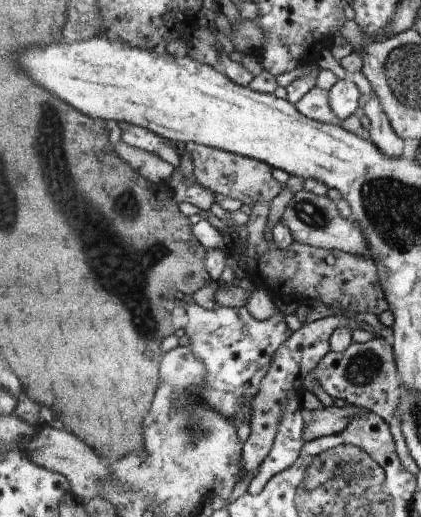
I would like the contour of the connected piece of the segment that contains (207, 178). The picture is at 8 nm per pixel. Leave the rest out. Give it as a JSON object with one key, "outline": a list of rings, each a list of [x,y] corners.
{"outline":[[[198,145],[191,152],[195,178],[202,187],[214,194],[221,194],[239,200],[242,205],[252,206],[262,202],[271,202],[282,192],[284,186],[274,178],[274,168],[258,159],[236,155],[232,152]]]}

